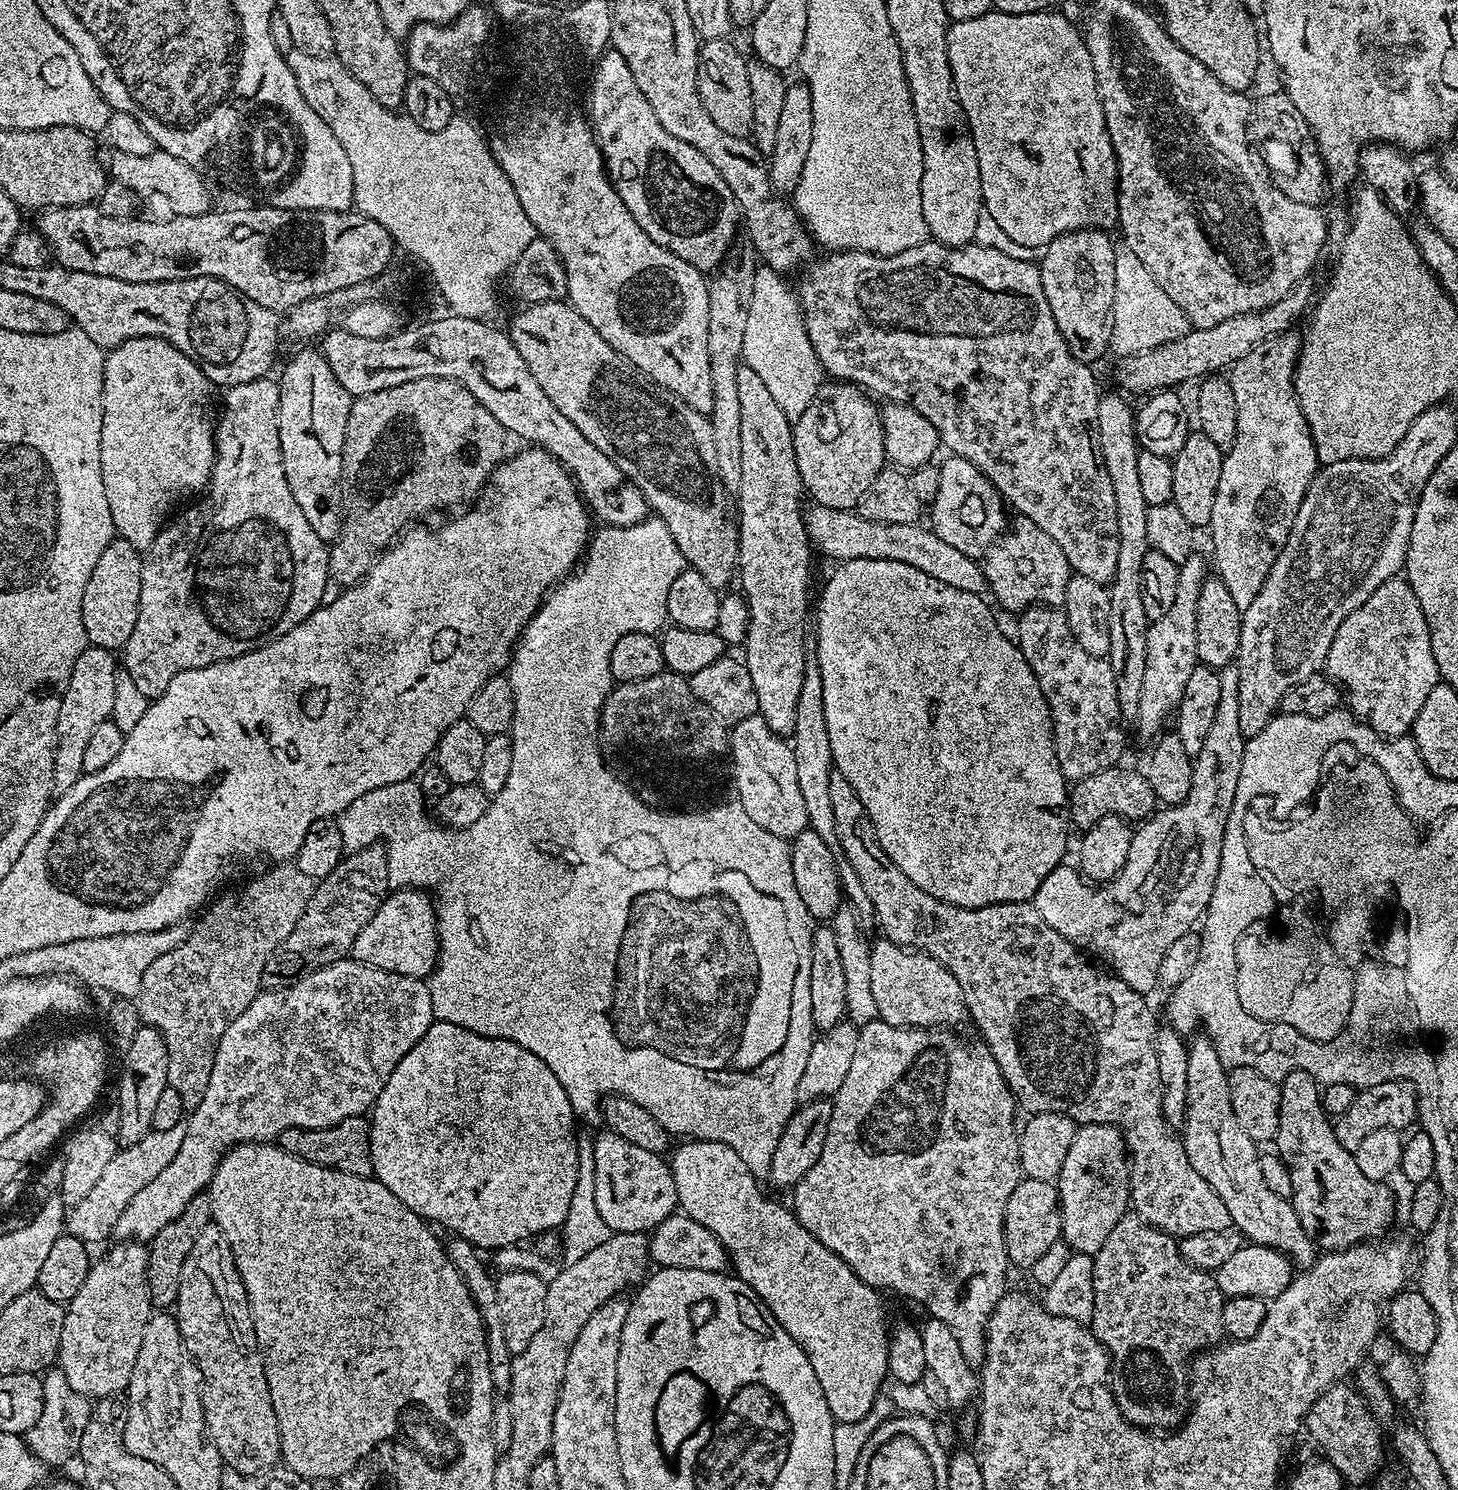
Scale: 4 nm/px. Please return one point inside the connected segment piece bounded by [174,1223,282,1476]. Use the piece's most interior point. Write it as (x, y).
(213, 1313)

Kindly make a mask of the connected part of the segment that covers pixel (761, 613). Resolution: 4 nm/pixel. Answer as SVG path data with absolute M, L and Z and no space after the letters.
M743 362L737 366L737 384L742 436L742 476L738 487L738 584L740 580L744 587L743 595L748 601L748 634L742 645L742 659L748 667L750 682L754 682L754 694L758 694L757 713L774 734L788 738L794 730L798 693L802 690L809 655L804 649L804 627L810 624L808 563L814 557L814 549L804 529L804 512L800 508L802 485L798 462L794 458L793 421L782 414L782 408L774 402L770 390L766 390L762 378L758 378L758 374Z

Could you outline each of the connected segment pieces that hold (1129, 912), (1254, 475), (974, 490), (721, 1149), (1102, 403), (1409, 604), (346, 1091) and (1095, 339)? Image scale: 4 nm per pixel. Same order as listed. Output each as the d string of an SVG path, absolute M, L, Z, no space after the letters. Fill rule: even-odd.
M1235 666L1223 669L1220 672L1220 685L1222 698L1218 698L1218 710L1214 710L1214 726L1210 726L1206 743L1192 761L1190 794L1186 799L1181 804L1161 807L1133 831L1126 866L1122 866L1114 879L1097 886L1085 879L1075 867L1061 866L1046 874L1030 901L1038 914L1042 914L1042 922L1046 922L1046 926L1058 930L1062 938L1069 940L1089 957L1101 956L1105 960L1103 963L1117 978L1141 994L1149 994L1158 988L1159 966L1163 955L1182 934L1193 931L1201 923L1210 902L1210 894L1214 894L1214 878L1218 878L1218 866L1222 858L1222 834L1234 806L1246 739L1242 734L1242 726L1238 726L1240 669Z
M1264 340L1254 346L1246 358L1232 365L1226 376L1234 390L1234 402L1238 402L1238 434L1234 446L1227 449L1222 462L1222 478L1218 478L1214 514L1210 514L1208 528L1212 532L1211 559L1215 571L1216 568L1220 571L1217 572L1218 578L1242 610L1258 598L1258 590L1262 590L1262 582L1266 582L1278 554L1286 546L1298 506L1302 506L1302 498L1318 471L1314 438L1296 396L1294 361L1298 356L1297 349L1288 348L1281 356L1276 356L1276 346L1276 340Z
M949 455L945 464L939 465L938 494L930 502L932 521L930 527L947 545L970 557L980 558L998 537L1006 531L1004 508L1006 501L1000 491L987 480L966 458Z
M690 1139L677 1144L680 1145L677 1148L675 1145L670 1152L670 1167L674 1174L679 1211L706 1226L706 1230L722 1242L735 1275L754 1290L770 1314L774 1314L782 1330L802 1346L806 1358L810 1358L810 1366L814 1366L814 1374L818 1374L818 1383L822 1385L822 1394L826 1394L826 1406L830 1406L833 1420L840 1424L856 1424L867 1415L873 1415L876 1395L880 1387L882 1392L888 1376L890 1323L884 1313L884 1300L880 1297L883 1295L862 1282L851 1266L838 1258L838 1254L826 1250L826 1246L822 1246L822 1242L818 1242L818 1238L798 1222L791 1207L783 1208L778 1201L771 1200L760 1189L756 1181L759 1179L754 1178L746 1162L742 1162L730 1146L722 1142ZM776 1236L780 1236L780 1244L772 1244Z
M1119 391L1101 395L1098 402L1098 446L1102 450L1102 462L1106 462L1106 474L1110 474L1110 486L1114 486L1114 507L1118 510L1118 566L1110 582L1110 610L1118 618L1118 636L1124 639L1124 661L1118 664L1116 685L1118 686L1118 706L1125 717L1135 718L1138 702L1142 699L1142 677L1146 674L1146 638L1150 621L1146 618L1146 606L1142 606L1142 561L1149 552L1146 538L1146 514L1149 505L1142 495L1142 481L1138 479L1138 454L1142 451L1136 439L1136 414L1133 405L1123 400Z
M1407 579L1382 582L1382 586L1378 586L1378 590L1374 590L1374 594L1370 594L1370 598L1366 598L1366 602L1354 610L1354 614L1345 618L1342 626L1338 626L1338 634L1334 634L1334 642L1330 642L1324 668L1327 675L1342 686L1347 707L1357 720L1370 725L1385 738L1408 736L1411 733L1418 710L1422 710L1426 702L1426 694L1430 694L1441 679L1422 606L1418 606L1418 598L1414 598L1414 590Z
M345 958L310 974L301 980L293 980L289 988L273 988L261 991L250 1006L234 1022L230 1022L230 1027L226 1034L222 1034L222 1042L218 1042L218 1050L214 1058L214 1070L210 1070L210 1086L206 1086L206 1094L202 1102L192 1111L186 1120L186 1139L182 1141L182 1146L178 1149L178 1154L165 1166L158 1174L158 1178L153 1178L148 1185L138 1194L134 1194L130 1206L122 1210L122 1218L118 1218L116 1223L115 1239L120 1242L151 1242L166 1226L166 1222L174 1222L182 1210L186 1210L186 1205L190 1203L190 1198L194 1198L199 1192L205 1191L211 1184L218 1166L222 1162L224 1155L231 1149L237 1148L240 1144L266 1144L279 1141L282 1130L291 1128L329 1128L346 1118L363 1116L375 1104L378 1094L382 1094L382 1088L386 1082L390 1082L390 1074L394 1074L394 1066L410 1054L410 1050L430 1030L434 1017L432 1015L432 1002L430 1000L430 990L427 983L419 976L403 976L394 974L386 970L378 970L369 964L363 964L351 958Z
M1079 228L1073 232L1067 232L1050 241L1043 249L1042 255L1044 257L1038 260L1040 277L1042 278L1042 290L1046 290L1046 302L1050 302L1050 314L1054 314L1054 322L1058 326L1066 346L1070 346L1070 354L1074 354L1074 358L1078 358L1083 364L1089 366L1095 365L1095 360L1102 359L1104 355L1109 355L1112 331L1114 330L1114 254L1116 253L1117 245L1115 243L1112 244L1112 240L1108 236L1111 235L1099 228Z

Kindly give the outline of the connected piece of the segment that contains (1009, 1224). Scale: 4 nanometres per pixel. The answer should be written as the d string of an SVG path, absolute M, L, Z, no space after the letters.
M1021 1178L1018 1186L1006 1201L1004 1215L1004 1245L1009 1265L1016 1264L1024 1270L1031 1270L1038 1258L1061 1239L1060 1231L1060 1193L1051 1180Z

